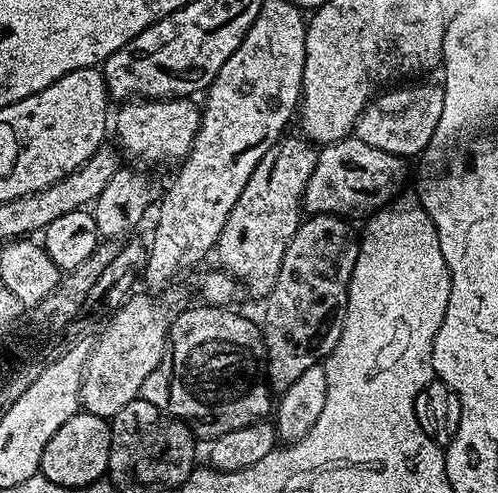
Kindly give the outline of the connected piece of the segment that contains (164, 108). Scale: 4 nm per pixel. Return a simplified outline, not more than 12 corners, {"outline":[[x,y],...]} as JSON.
{"outline":[[190,98],[135,100],[112,130],[142,162],[185,158],[200,110]]}

